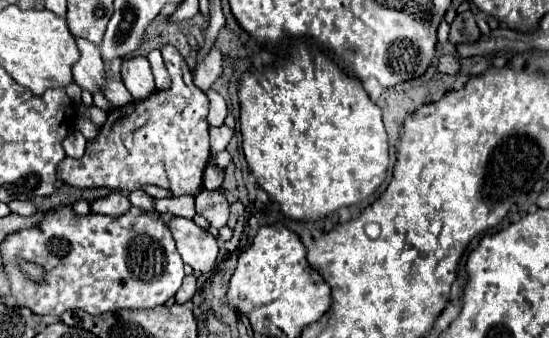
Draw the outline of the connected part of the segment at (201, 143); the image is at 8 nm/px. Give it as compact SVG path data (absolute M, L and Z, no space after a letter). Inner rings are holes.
M166 44L162 46L162 56L164 64L170 72L172 86L170 90L156 90L150 94L146 100L132 102L128 106L116 108L108 114L106 124L100 128L98 136L86 144L86 154L80 160L64 158L60 162L60 178L66 184L78 186L78 188L90 188L90 186L106 186L112 190L122 190L122 192L132 192L140 188L142 184L154 184L160 188L166 188L172 192L172 196L182 196L182 194L200 194L204 190L202 186L202 174L210 158L210 142L208 142L208 106L210 100L208 96L194 84L192 72L188 70L184 58L180 52Z

